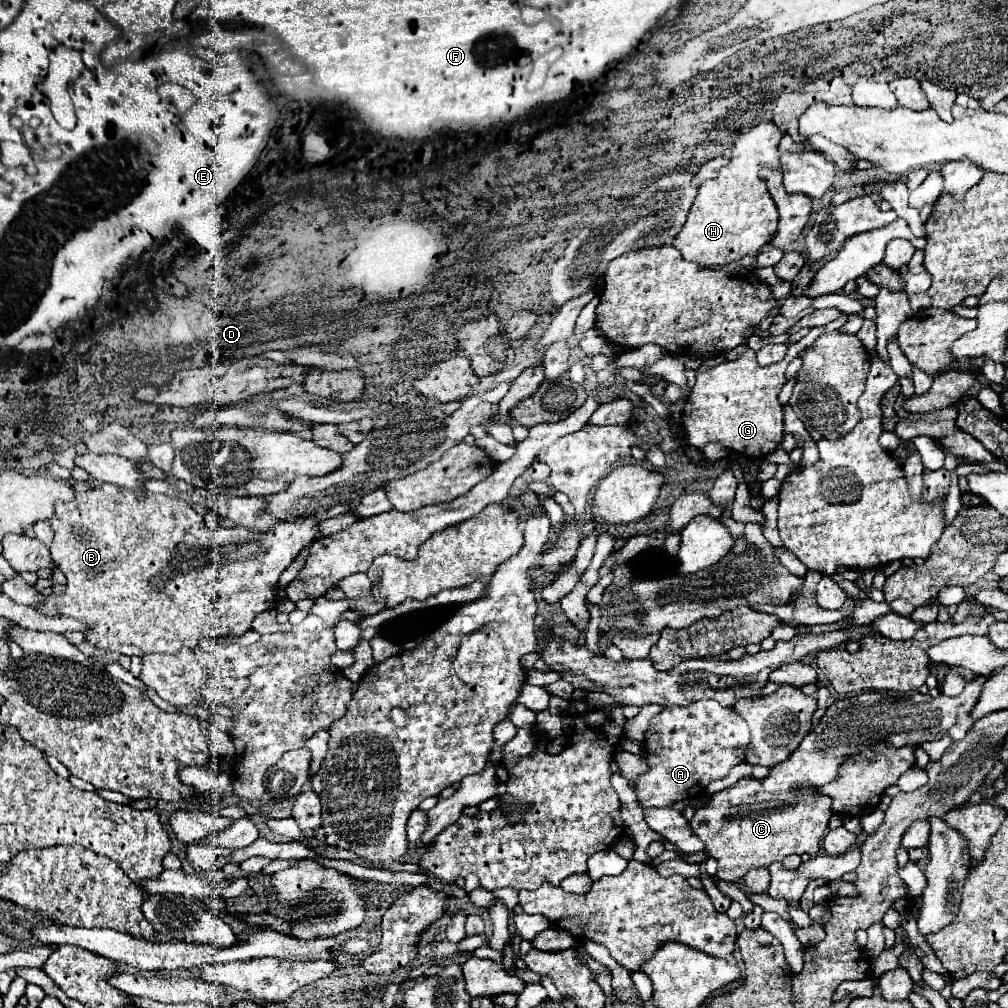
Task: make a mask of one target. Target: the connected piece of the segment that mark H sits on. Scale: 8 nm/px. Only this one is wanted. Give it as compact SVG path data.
M764 120L734 142L730 164L718 172L716 180L708 180L700 186L682 230L672 238L682 258L706 266L724 266L744 256L758 256L760 248L772 240L778 224L778 210L774 202L754 202L756 194L752 184L764 182L758 178L762 166L780 166L780 138L782 132L778 126L772 120Z

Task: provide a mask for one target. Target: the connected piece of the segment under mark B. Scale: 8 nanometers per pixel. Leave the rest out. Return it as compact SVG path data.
M96 490L96 494L92 496L80 496L80 526L60 526L60 538L54 538L50 544L50 556L54 560L54 564L58 564L62 568L62 572L66 574L66 590L64 594L50 594L44 598L44 602L40 602L38 606L34 606L42 616L70 616L74 620L80 620L88 626L88 630L84 632L86 640L102 650L114 650L118 654L126 654L126 656L144 656L150 652L170 652L176 654L182 646L194 648L198 646L200 638L220 638L220 636L242 636L244 632L248 632L252 628L252 620L266 612L272 610L278 602L276 596L276 588L278 588L278 578L280 574L294 562L294 558L300 554L300 550L308 548L318 536L320 536L320 528L318 528L318 520L298 520L298 522L282 522L276 524L274 530L268 532L254 532L254 530L246 530L242 526L234 526L234 528L220 528L220 530L208 530L204 526L204 520L198 512L194 512L194 508L172 496L172 502L168 504L168 500L162 502L160 500L150 500L150 504L146 504L144 498L136 498L134 490Z

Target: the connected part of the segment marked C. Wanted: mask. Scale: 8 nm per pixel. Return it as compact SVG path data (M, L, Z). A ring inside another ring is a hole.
M978 676L968 682L964 692L956 698L948 698L944 694L932 698L920 692L912 696L862 692L834 702L818 722L816 730L802 740L786 762L774 766L768 778L742 778L734 786L712 794L710 802L696 810L690 826L706 844L710 856L718 860L716 876L724 882L736 882L748 870L768 868L772 862L782 862L788 854L816 856L820 840L828 832L832 800L818 796L814 788L830 782L838 774L838 766L848 756L860 752L866 744L876 744L880 740L888 740L894 746L916 744L916 734L920 734L920 710L926 710L922 712L922 726L942 726L944 734L948 734L952 742L962 740L968 734L970 724L974 724L970 710L974 710L974 702L978 702L984 680L986 678ZM796 784L800 786L798 792L792 790Z

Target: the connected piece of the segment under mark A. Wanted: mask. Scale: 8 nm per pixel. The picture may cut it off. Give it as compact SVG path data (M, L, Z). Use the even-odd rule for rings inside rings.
M698 700L690 706L668 706L662 708L658 716L650 722L650 732L644 734L644 758L648 764L648 772L634 778L636 798L640 808L672 808L674 802L694 798L706 790L712 780L724 778L732 766L744 762L746 746L750 744L750 730L746 722L732 710L720 706L716 700ZM648 746L656 756L648 756Z

